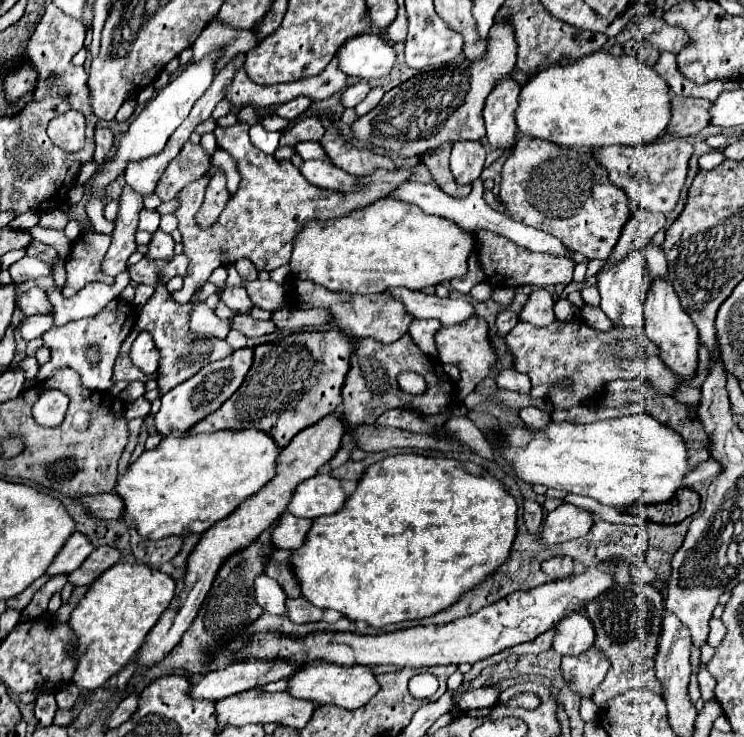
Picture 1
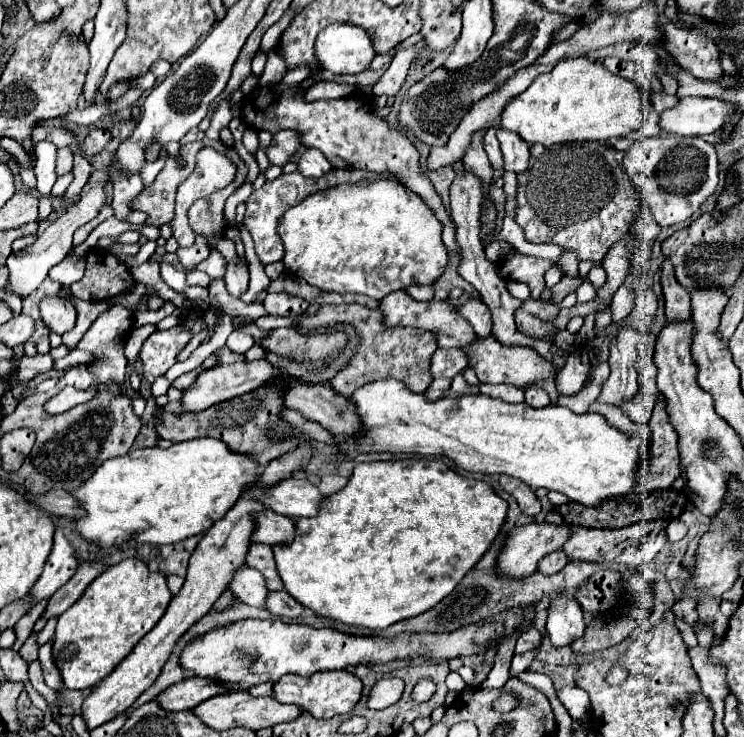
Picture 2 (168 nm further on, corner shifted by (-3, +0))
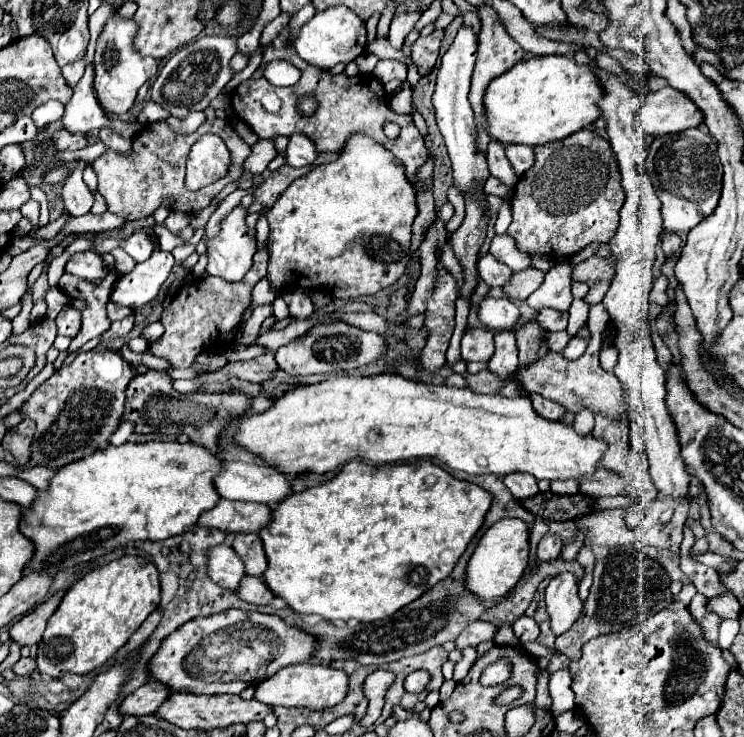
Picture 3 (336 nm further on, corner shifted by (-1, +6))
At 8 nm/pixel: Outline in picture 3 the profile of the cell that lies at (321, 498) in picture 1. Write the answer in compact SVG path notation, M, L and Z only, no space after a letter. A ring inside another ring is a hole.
M225 463L223 471L215 475L215 487L221 497L231 501L253 501L265 505L281 503L289 493L291 485L289 479L269 465L249 465L249 463Z

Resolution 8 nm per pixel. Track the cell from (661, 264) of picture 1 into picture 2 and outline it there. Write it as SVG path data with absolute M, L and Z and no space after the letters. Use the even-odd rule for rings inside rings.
M665 261L661 269L663 269L661 271L661 285L663 285L663 295L665 295L667 321L691 321L689 291L683 289L683 285L679 285L669 261Z

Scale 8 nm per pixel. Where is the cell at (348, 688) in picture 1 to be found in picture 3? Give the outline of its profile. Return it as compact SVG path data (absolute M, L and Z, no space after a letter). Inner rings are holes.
M299 663L299 665L289 665L281 671L277 671L273 677L265 679L257 691L255 699L261 703L267 703L271 707L283 705L283 707L305 707L311 711L323 711L329 707L335 707L341 703L347 695L349 689L349 677L345 671L333 669L333 667L323 667L323 665L311 665L311 663Z

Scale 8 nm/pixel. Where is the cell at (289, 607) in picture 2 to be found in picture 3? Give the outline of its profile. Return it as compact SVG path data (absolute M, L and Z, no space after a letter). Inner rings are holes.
M249 575L241 581L237 593L243 601L253 603L253 605L269 605L275 599L275 595L269 591L269 587L265 585L263 579L249 577Z

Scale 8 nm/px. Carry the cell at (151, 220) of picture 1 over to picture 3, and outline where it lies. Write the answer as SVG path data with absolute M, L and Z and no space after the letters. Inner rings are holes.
M150 236L149 239L154 247L151 257L143 263L137 263L131 273L121 275L113 287L111 301L121 307L139 309L153 301L169 277L171 267L175 265L173 255L161 251L157 242Z

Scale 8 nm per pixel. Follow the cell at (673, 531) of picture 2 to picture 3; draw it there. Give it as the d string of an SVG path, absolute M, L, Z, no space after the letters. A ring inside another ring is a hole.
M685 525L683 528L684 538L681 543L681 557L679 557L679 567L681 571L689 577L689 581L697 587L699 593L707 595L707 597L715 597L715 595L721 595L725 593L727 589L721 585L719 581L719 575L715 569L695 561L689 551L695 543L695 536L691 529Z

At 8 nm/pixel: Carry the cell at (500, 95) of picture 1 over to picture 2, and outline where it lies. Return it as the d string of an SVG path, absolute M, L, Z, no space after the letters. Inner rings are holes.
M499 129L497 137L505 159L505 171L525 171L529 165L529 145L521 137L515 137L515 133L505 133L505 129Z

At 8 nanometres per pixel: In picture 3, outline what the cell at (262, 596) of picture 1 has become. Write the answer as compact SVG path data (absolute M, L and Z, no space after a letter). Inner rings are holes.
M221 543L213 549L209 549L209 559L207 559L207 573L223 589L237 591L241 579L245 577L245 565L241 563L241 557L233 551L231 545Z

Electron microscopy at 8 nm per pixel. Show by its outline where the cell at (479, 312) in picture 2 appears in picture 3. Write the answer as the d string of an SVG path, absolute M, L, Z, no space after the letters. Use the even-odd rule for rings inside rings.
M487 295L477 307L477 319L487 329L513 329L519 321L519 309L509 299L493 299Z

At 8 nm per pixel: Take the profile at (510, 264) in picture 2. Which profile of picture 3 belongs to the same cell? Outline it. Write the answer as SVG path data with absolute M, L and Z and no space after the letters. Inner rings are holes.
M529 267L529 269L523 269L523 271L515 273L503 289L511 299L521 299L523 301L543 283L543 277L545 277L543 271L537 271L537 269Z

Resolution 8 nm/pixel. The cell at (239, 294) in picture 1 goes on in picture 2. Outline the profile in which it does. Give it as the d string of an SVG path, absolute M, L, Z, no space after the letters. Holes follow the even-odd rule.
M239 257L237 263L227 261L227 269L225 269L223 281L225 281L225 285L227 285L227 291L229 291L233 297L239 297L239 295L247 289L249 269L247 269L245 257Z

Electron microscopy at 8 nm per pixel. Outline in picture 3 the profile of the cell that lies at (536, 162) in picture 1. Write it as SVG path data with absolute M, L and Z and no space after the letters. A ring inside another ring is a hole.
M581 129L561 141L535 147L535 165L519 177L513 199L513 223L507 233L517 241L517 247L527 253L543 253L555 259L571 257L589 243L609 243L617 231L617 215L625 203L625 193L619 179L619 165L611 145L591 129Z

